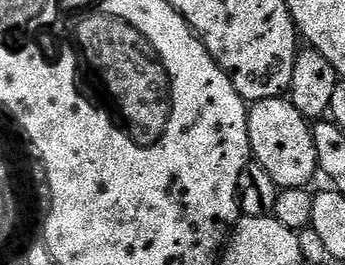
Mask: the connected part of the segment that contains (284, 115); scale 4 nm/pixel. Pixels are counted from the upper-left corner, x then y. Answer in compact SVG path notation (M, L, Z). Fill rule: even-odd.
M282 96L271 100L259 100L249 106L249 148L251 158L256 165L262 166L275 180L275 184L282 190L287 188L308 187L313 177L318 177L317 157L315 156L315 140L311 129L310 119L304 118L288 97Z

